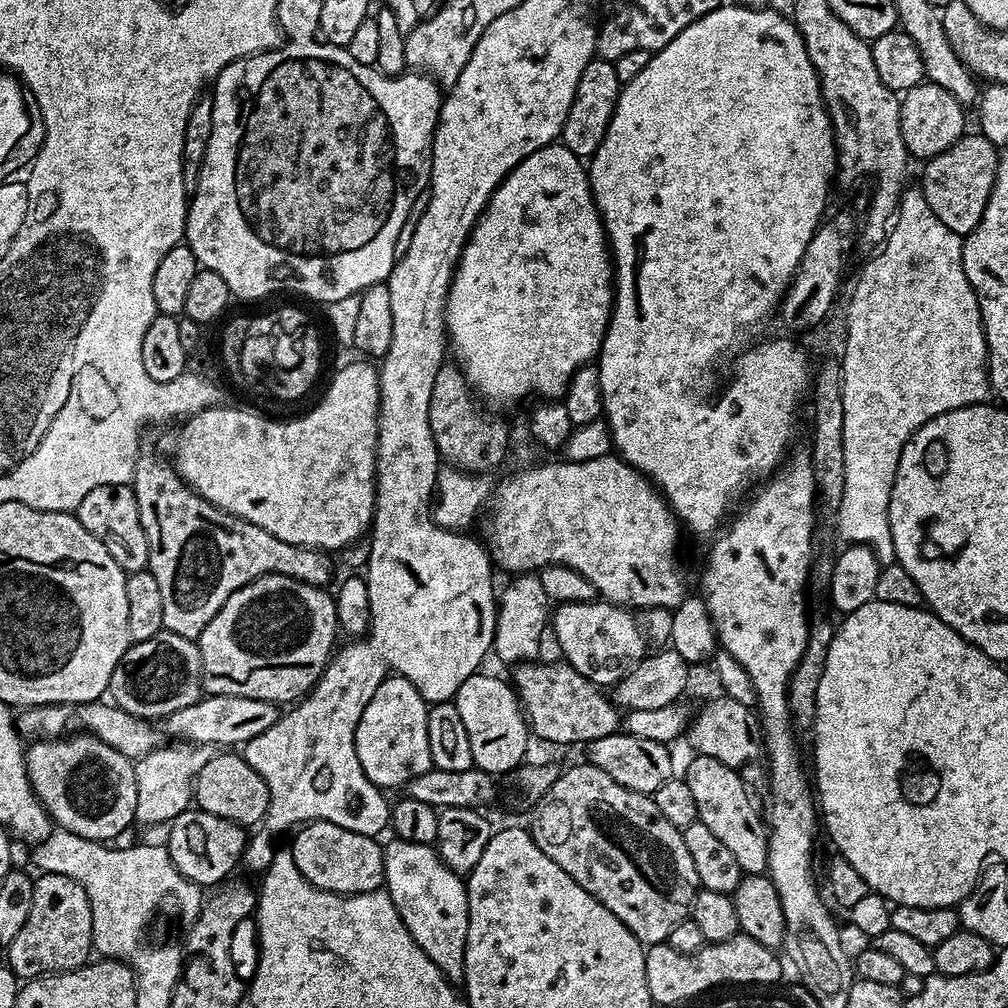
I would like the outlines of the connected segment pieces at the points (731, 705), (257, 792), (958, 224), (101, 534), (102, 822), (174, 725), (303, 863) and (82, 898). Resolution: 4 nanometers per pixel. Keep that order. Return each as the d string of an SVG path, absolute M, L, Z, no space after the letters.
M721 695L709 699L709 704L701 710L700 713L695 713L694 719L691 721L690 727L686 732L686 740L692 743L692 752L709 756L710 758L718 758L718 762L722 762L726 766L737 770L744 767L745 764L751 764L757 759L756 756L762 752L762 725L758 719L757 713L751 707L742 702L734 702L734 698L726 695Z
M211 755L194 781L195 805L206 813L224 817L241 826L249 826L267 817L269 808L269 787L259 772L245 762L243 755Z
M983 134L975 135L961 136L954 146L950 146L950 150L938 154L923 165L922 191L930 210L934 210L936 217L946 222L946 226L950 226L950 230L957 232L961 238L978 226L996 181L997 145L991 144Z
M107 484L106 486L94 486L86 498L76 507L75 517L82 527L90 530L102 546L118 562L120 569L125 572L142 572L148 566L148 543L146 542L146 530L142 530L142 518L138 514L138 502L136 491L131 484Z
M102 742L102 746L106 746L102 748L102 756L88 754L72 764L62 780L62 794L56 796L50 806L46 806L48 800L41 800L40 805L61 829L72 831L84 839L112 842L116 834L133 826L138 794L133 761L106 742Z
M208 694L190 706L163 717L162 724L170 735L184 735L185 741L195 742L200 746L211 746L210 744L243 746L250 738L270 730L270 726L274 726L277 718L278 708L273 701L255 700L245 696L213 696Z
M325 820L305 823L297 832L290 851L298 870L314 886L337 894L355 894L373 893L384 884L384 848L376 845L373 837Z
M40 872L33 879L34 899L30 901L30 915L18 938L7 945L7 967L20 978L50 976L57 972L72 972L85 967L92 952L92 911L86 890L64 874Z

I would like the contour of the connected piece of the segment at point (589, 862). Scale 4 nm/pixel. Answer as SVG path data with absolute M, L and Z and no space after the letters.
M581 762L569 772L568 769L561 771L550 790L536 803L532 818L530 831L542 854L558 862L574 882L581 884L595 900L602 901L641 944L665 943L670 930L674 930L678 922L689 919L700 888L698 874L690 859L690 850L686 850L683 831L662 818L662 810L658 810L651 795L619 785L609 774Z

